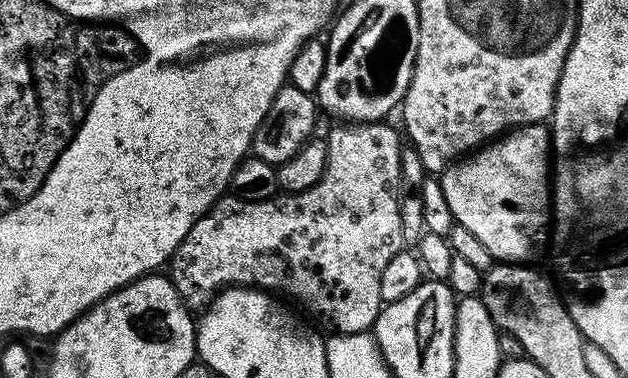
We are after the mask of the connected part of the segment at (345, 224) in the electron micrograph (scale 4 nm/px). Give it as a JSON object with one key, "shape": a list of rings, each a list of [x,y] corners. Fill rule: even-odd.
{"shape":[[[389,122],[337,127],[341,128],[333,128],[330,130],[329,136],[327,135],[329,145],[327,166],[323,172],[323,178],[319,178],[319,182],[315,182],[315,186],[311,186],[302,192],[287,192],[270,196],[268,200],[243,200],[239,196],[226,194],[209,207],[207,214],[203,214],[203,218],[199,218],[199,222],[195,222],[195,226],[191,226],[191,230],[187,230],[187,238],[183,238],[183,242],[179,242],[179,246],[173,251],[171,257],[171,265],[173,264],[171,279],[186,308],[190,310],[208,308],[214,296],[222,289],[234,286],[238,288],[260,288],[270,294],[280,294],[282,297],[290,296],[291,299],[305,304],[306,310],[322,324],[320,327],[322,329],[330,328],[328,330],[330,333],[346,336],[347,334],[369,332],[372,329],[375,318],[381,313],[383,307],[383,301],[379,294],[379,282],[383,278],[383,270],[387,267],[387,262],[391,262],[391,258],[400,256],[403,252],[401,219],[399,218],[403,136],[398,129],[397,133],[389,125]]]}

